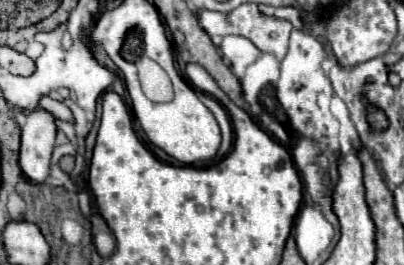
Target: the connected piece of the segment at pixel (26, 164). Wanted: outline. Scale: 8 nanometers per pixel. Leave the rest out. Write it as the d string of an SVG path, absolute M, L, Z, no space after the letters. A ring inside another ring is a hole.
M36 107L22 125L20 169L32 183L42 183L50 173L50 155L54 149L56 119L50 111Z

